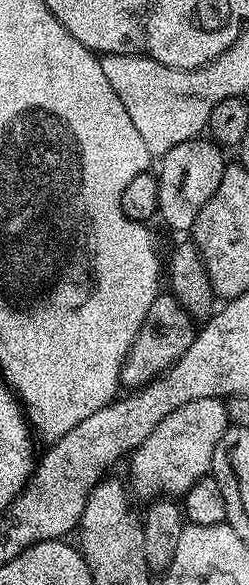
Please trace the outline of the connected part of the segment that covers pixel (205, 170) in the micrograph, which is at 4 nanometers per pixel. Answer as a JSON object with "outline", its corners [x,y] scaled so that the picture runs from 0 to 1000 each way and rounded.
{"outline":[[[779,238],[751,244],[719,244],[719,251],[687,251],[659,268],[643,270],[647,296],[627,297],[639,313],[643,376],[663,376],[703,397],[771,393],[799,361],[815,361],[815,347],[863,333],[863,320],[880,320],[880,306],[896,306],[896,292],[912,280],[892,250],[839,238]]]}

